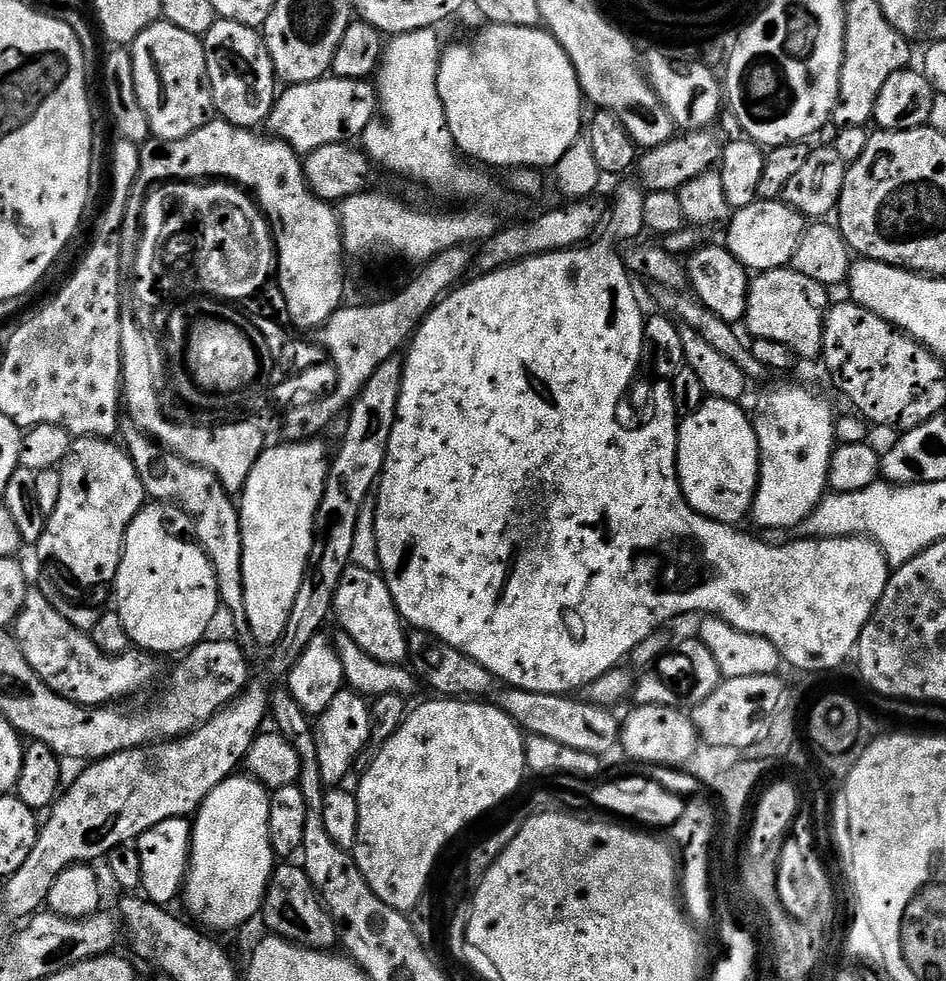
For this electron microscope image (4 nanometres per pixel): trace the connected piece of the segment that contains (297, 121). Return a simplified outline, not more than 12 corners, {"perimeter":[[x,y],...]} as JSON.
{"perimeter":[[375,83],[287,85],[267,131],[305,158],[363,137]]}

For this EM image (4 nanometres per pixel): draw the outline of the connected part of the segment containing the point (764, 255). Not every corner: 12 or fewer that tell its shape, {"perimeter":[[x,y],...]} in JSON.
{"perimeter":[[783,199],[733,211],[726,247],[753,273],[787,268],[806,218]]}

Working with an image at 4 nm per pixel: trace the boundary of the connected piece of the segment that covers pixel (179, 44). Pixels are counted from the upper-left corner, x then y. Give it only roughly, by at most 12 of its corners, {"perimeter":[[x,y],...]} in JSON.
{"perimeter":[[161,18],[130,51],[155,139],[214,109],[201,37]]}

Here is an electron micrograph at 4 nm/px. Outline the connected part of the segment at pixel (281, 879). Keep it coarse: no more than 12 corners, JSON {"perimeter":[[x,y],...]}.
{"perimeter":[[303,867],[272,870],[265,913],[275,935],[328,950],[336,924]]}

